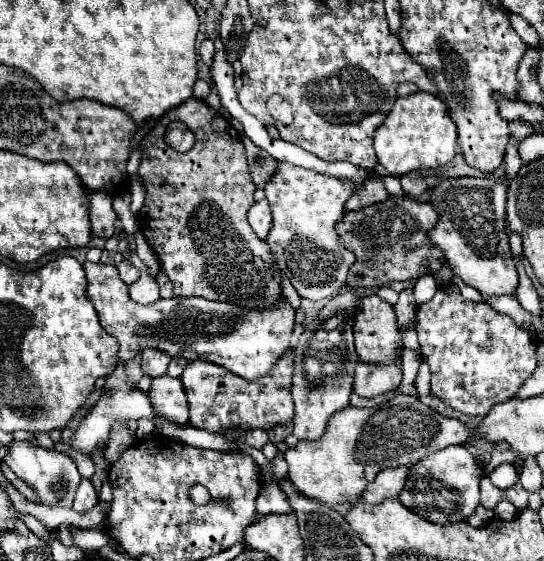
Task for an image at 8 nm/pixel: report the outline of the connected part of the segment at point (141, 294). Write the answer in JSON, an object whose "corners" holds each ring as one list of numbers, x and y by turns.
{"corners":[[133,237,129,239,129,249,131,249,131,263,139,269,139,273,141,273,141,277,139,277,139,281,135,281,133,285,129,285,129,295,131,295,131,299,133,301,137,301,137,303,141,303,141,305,151,305,151,303,155,303,157,299,159,299,159,285,157,285,157,281,155,281,155,277,151,277,149,275,149,271,147,271,147,265,137,257,137,253,135,253,135,241,133,241]]}

